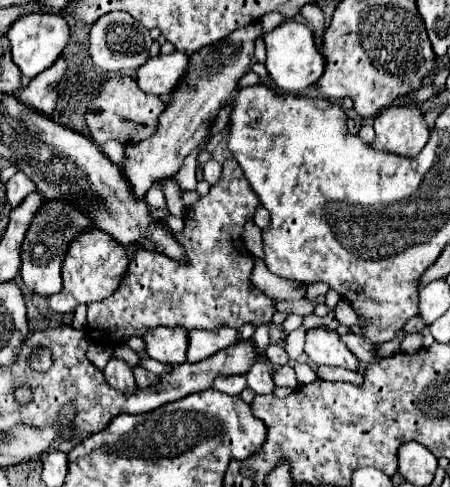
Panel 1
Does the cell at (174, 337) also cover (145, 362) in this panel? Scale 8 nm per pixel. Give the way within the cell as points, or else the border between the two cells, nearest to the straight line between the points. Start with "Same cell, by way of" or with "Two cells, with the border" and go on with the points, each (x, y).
Two cells, with the border (144, 353), (147, 357), (152, 358), (153, 360), (157, 360), (157, 362), (161, 362), (161, 364), (172, 365)

